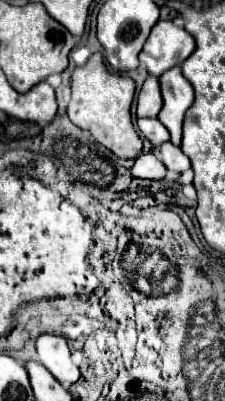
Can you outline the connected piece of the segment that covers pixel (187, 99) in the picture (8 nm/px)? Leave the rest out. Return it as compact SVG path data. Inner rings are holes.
M179 66L167 70L159 78L159 82L161 82L161 92L163 92L163 108L159 112L159 120L171 132L171 142L179 146L183 118L189 106L193 104L193 86L183 76Z

